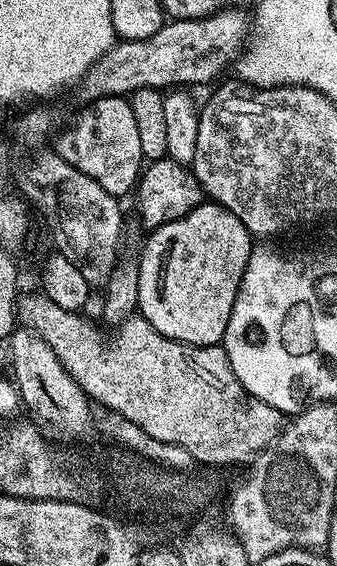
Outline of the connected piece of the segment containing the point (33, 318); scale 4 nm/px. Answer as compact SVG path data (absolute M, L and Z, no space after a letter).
M43 294L21 295L18 300L19 323L54 350L58 362L69 372L70 378L84 391L89 401L128 418L150 434L151 438L182 446L193 461L198 460L202 464L236 464L251 461L283 432L286 424L283 411L246 391L238 382L221 345L195 347L171 340L158 334L148 319L139 314L131 314L120 324L105 329L80 314L71 308L58 306L56 300Z

